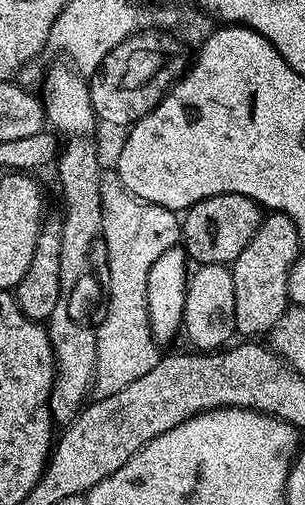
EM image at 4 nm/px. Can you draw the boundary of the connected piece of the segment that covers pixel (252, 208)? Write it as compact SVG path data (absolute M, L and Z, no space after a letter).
M224 193L211 195L190 209L184 210L181 222L181 240L188 260L195 261L198 266L205 264L221 264L228 266L251 243L255 231L261 226L263 210L257 202L247 195Z

